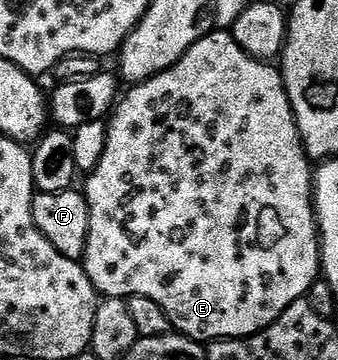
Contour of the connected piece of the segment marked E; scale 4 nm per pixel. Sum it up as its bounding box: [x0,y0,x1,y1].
[81,28,321,344]

